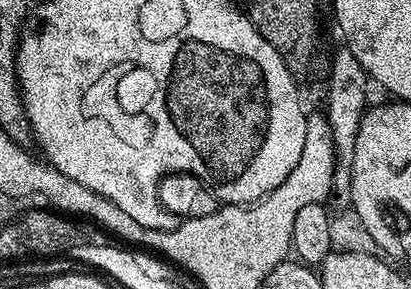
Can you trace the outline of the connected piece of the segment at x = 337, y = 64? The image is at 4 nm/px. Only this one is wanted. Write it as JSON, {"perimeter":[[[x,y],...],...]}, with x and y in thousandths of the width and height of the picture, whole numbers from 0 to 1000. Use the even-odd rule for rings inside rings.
{"perimeter":[[[827,159],[803,221],[798,374],[793,374],[813,498],[810,651],[803,692],[822,727],[844,723],[856,706],[856,571],[864,550],[866,471],[873,464],[873,436],[895,367],[895,349],[891,353],[895,291],[900,294],[900,266],[886,249],[866,194],[859,194],[852,170]]]}

